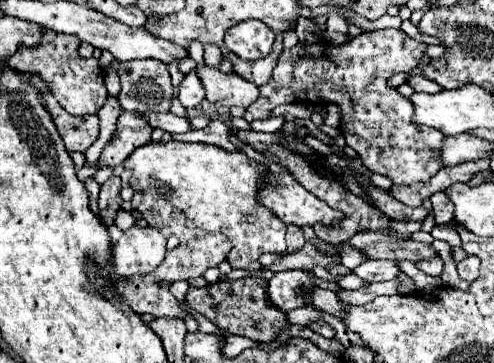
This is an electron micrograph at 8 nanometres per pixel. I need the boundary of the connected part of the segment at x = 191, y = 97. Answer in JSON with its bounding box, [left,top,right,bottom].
[178,72,204,108]

